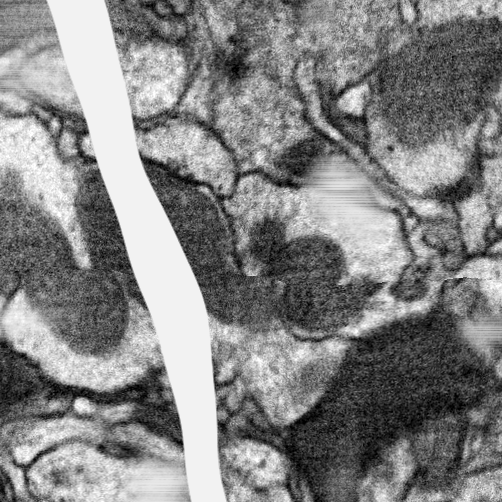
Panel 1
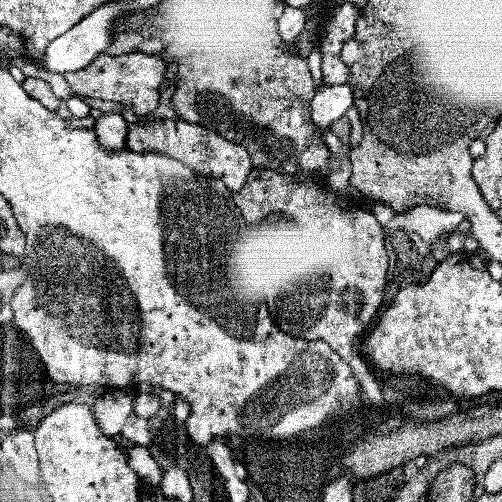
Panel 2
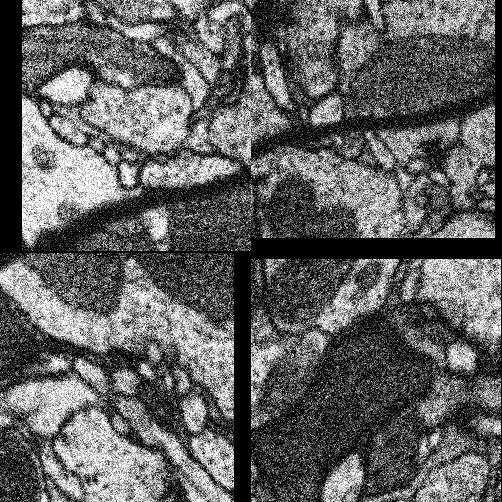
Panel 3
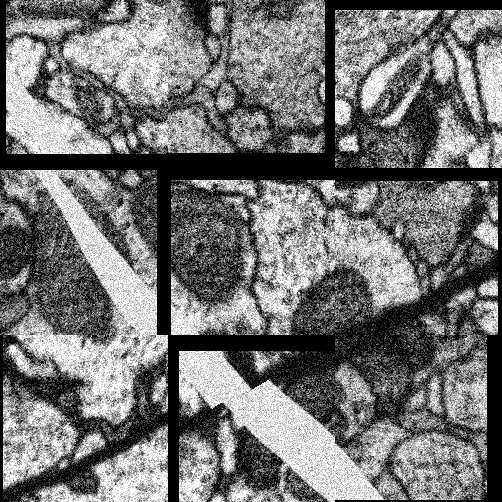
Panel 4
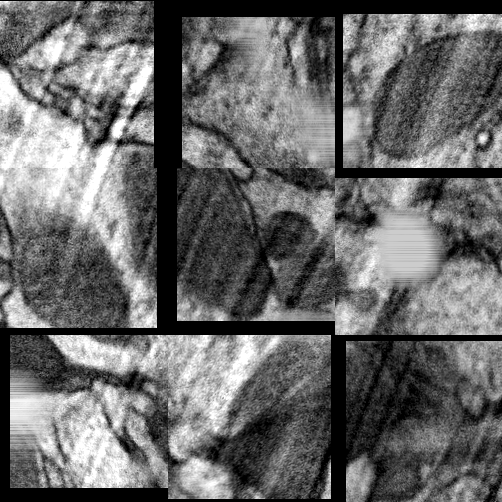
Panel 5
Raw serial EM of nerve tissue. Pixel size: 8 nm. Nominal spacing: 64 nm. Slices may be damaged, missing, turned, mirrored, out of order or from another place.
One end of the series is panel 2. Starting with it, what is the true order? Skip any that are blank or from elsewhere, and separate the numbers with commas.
2, 5, 3, 1, 4

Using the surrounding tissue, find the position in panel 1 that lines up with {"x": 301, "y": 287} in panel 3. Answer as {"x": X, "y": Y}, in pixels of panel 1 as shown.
{"x": 316, "y": 297}

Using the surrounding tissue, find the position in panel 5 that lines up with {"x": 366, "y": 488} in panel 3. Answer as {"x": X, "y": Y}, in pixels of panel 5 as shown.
{"x": 379, "y": 486}

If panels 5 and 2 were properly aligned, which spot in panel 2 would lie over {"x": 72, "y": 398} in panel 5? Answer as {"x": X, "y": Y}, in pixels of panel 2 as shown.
{"x": 56, "y": 415}

